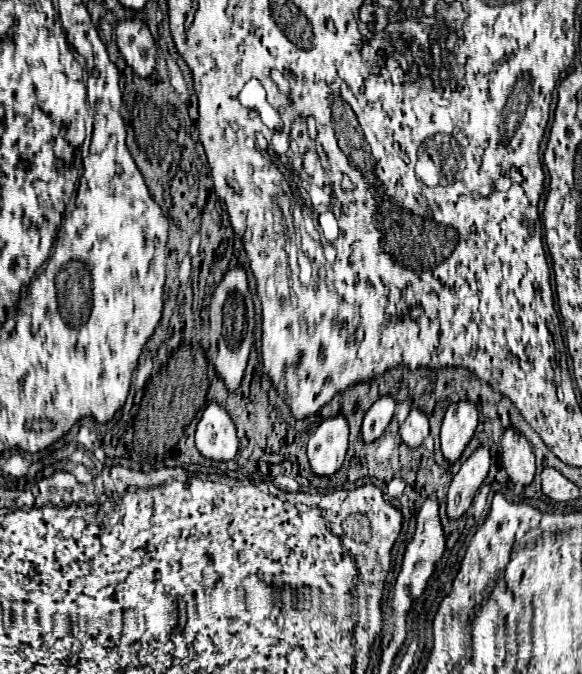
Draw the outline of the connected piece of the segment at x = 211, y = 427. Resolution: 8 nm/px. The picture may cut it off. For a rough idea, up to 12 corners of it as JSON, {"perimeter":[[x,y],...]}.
{"perimeter":[[210,402],[196,424],[196,448],[210,460],[232,460],[236,428]]}

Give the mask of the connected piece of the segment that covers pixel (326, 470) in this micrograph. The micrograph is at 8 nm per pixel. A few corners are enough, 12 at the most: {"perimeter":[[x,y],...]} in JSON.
{"perimeter":[[344,416],[324,420],[308,440],[314,474],[332,476],[348,450]]}

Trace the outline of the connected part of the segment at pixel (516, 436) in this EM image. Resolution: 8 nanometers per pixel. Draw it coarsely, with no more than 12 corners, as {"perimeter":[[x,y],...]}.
{"perimeter":[[508,428],[502,464],[514,484],[534,478],[534,452],[522,432]]}

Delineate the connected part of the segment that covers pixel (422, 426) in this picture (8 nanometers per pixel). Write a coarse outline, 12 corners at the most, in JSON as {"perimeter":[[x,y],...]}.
{"perimeter":[[410,408],[400,438],[416,448],[428,436],[428,418]]}

